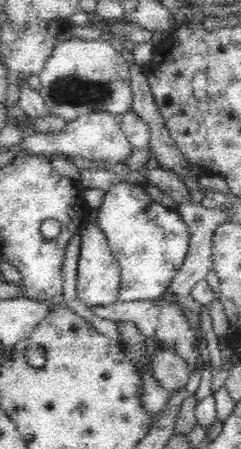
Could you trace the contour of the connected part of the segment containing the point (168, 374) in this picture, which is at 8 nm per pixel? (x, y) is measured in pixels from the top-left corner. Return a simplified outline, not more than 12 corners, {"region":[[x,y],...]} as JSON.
{"region":[[160,350],[150,360],[166,391],[187,384],[189,367],[179,355]]}

